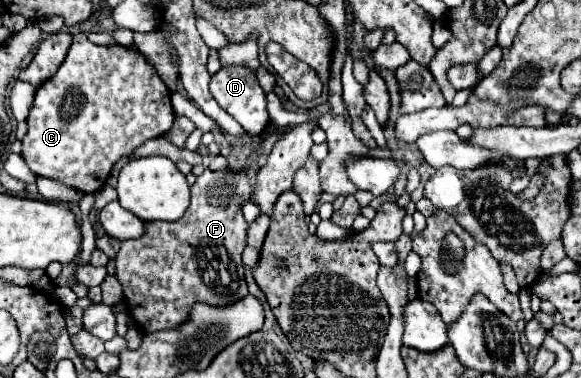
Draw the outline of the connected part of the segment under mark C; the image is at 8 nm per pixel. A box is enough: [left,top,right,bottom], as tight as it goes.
[21,33,175,193]

